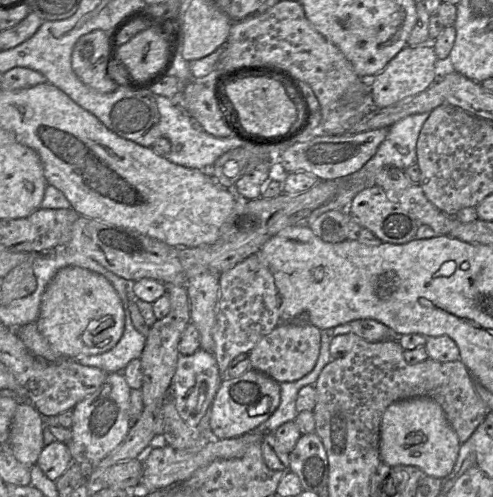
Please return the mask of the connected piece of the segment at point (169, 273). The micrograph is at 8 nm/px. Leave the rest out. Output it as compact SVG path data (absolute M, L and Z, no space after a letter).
M340 179L321 180L301 194L287 194L265 199L259 197L241 203L224 225L219 238L211 244L193 248L174 247L135 230L80 216L74 223L72 236L65 248L85 255L110 272L130 281L150 278L164 284L187 284L188 280L204 272L221 274L262 246L282 229L303 224L306 217L339 193Z

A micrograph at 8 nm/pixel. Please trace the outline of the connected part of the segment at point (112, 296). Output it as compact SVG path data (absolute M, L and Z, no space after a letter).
M66 266L46 287L35 323L56 353L77 360L81 355L101 354L115 347L124 332L125 313L120 297L104 276L78 266Z

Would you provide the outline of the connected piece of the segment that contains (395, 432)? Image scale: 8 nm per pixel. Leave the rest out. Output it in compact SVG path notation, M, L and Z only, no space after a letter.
M414 397L391 403L380 424L379 454L383 463L415 466L425 475L443 479L455 465L461 443L439 403L428 397Z

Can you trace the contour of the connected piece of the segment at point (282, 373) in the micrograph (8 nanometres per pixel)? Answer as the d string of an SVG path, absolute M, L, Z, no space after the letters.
M280 322L249 352L251 369L262 372L279 384L301 379L316 365L321 345L322 330L312 324Z

